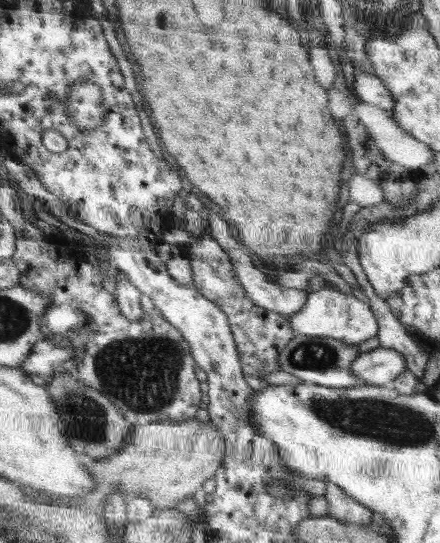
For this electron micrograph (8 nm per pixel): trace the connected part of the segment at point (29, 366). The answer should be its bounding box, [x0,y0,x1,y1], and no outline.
[19,339,74,377]

